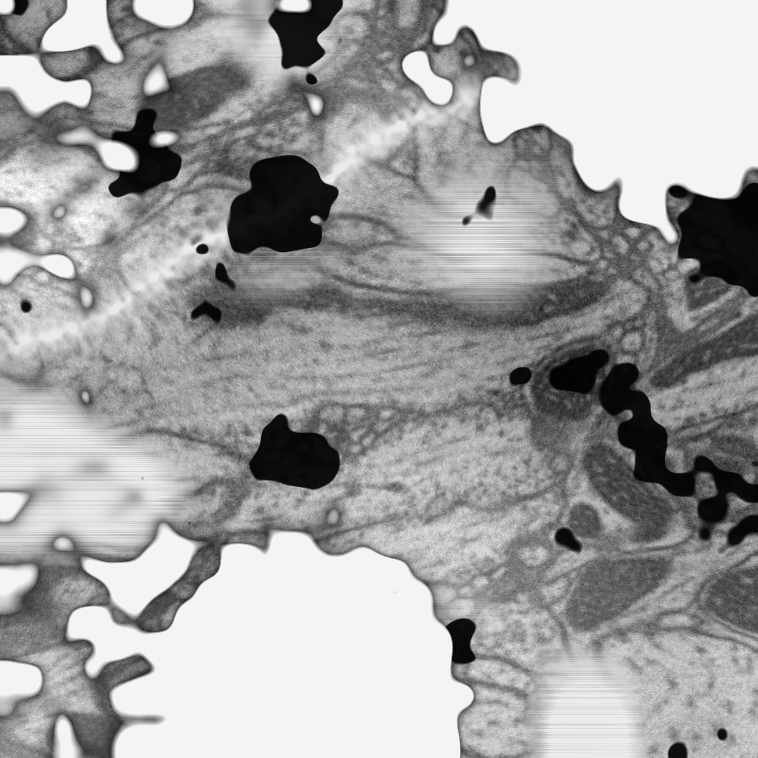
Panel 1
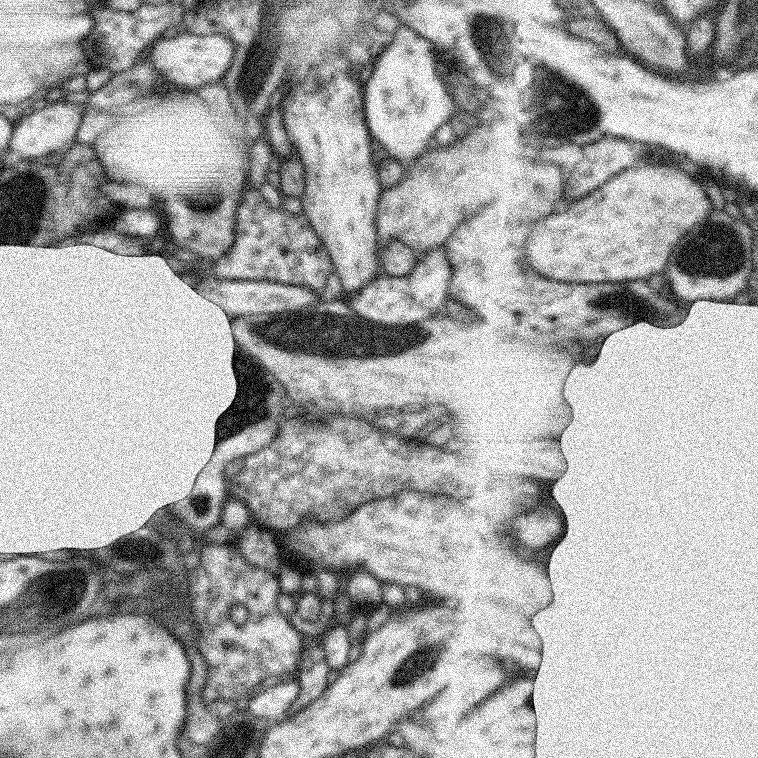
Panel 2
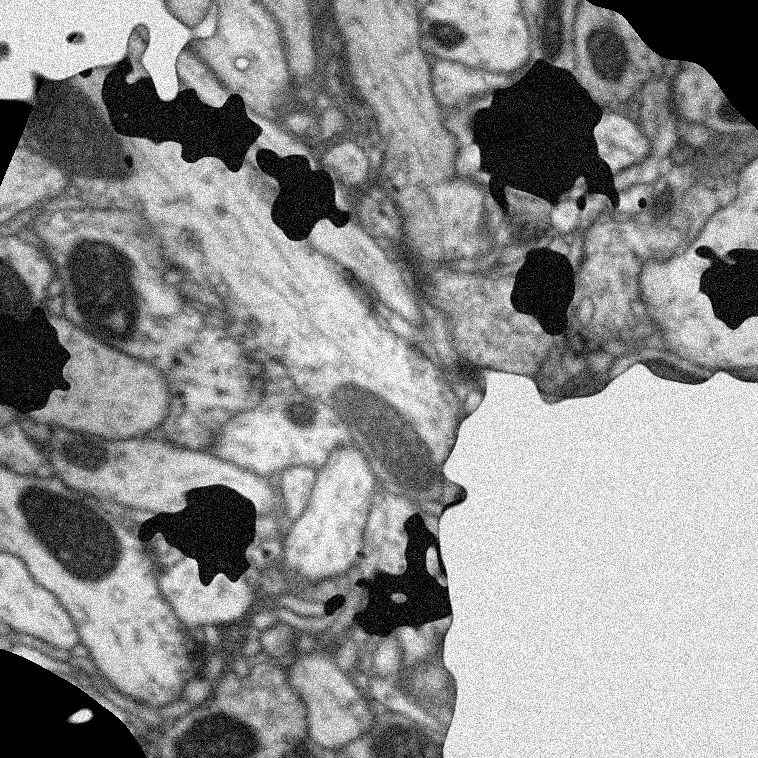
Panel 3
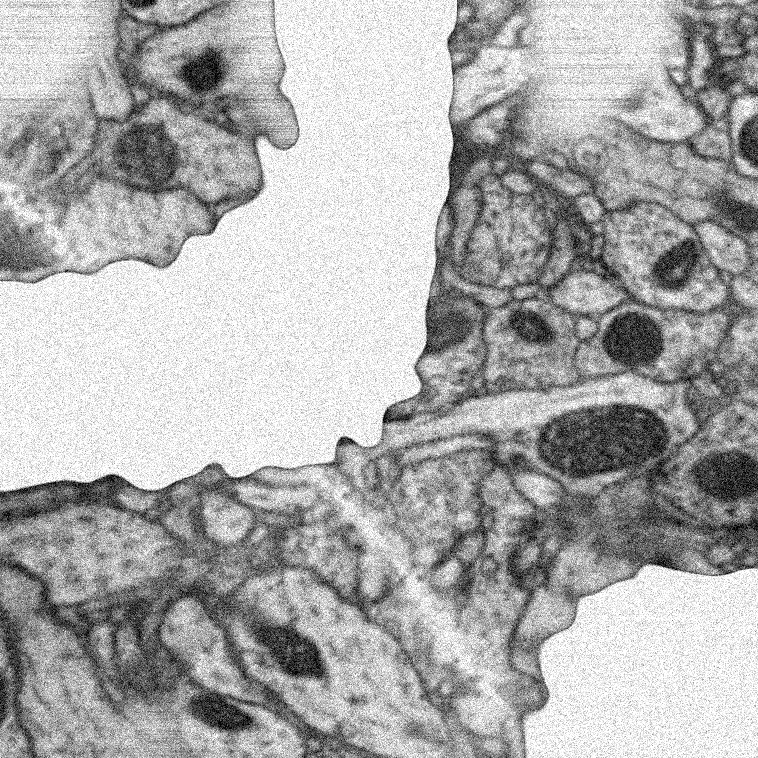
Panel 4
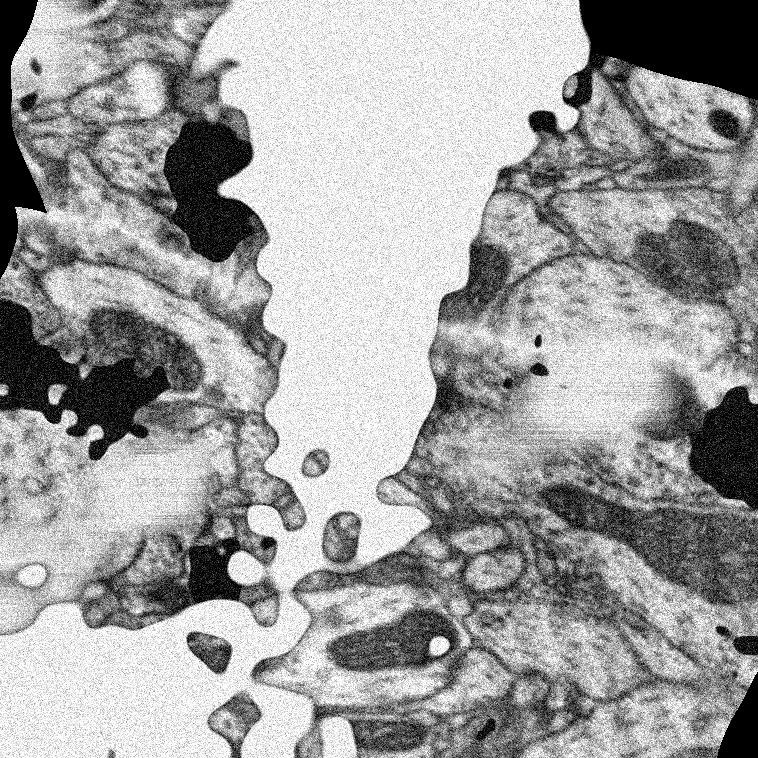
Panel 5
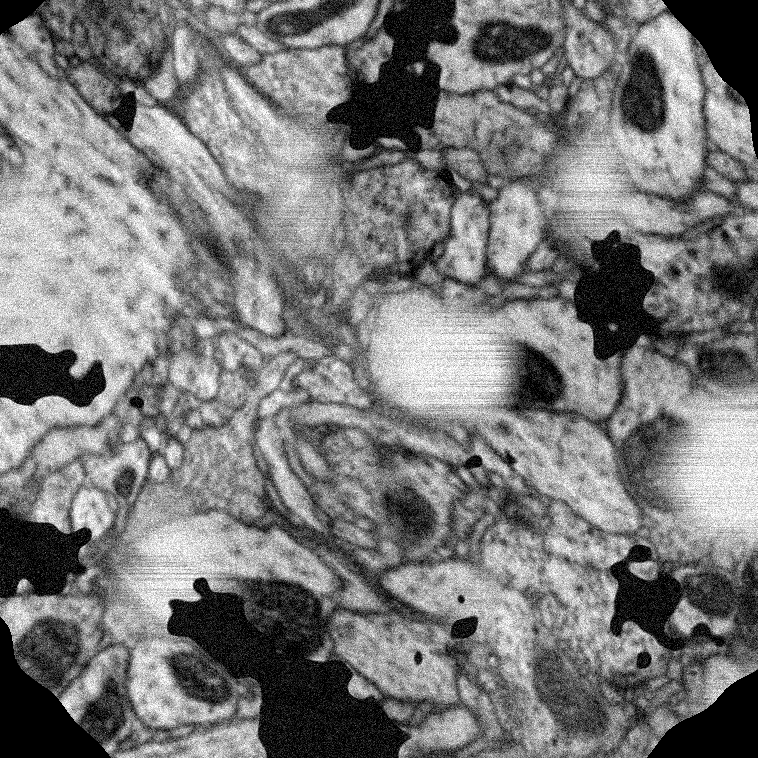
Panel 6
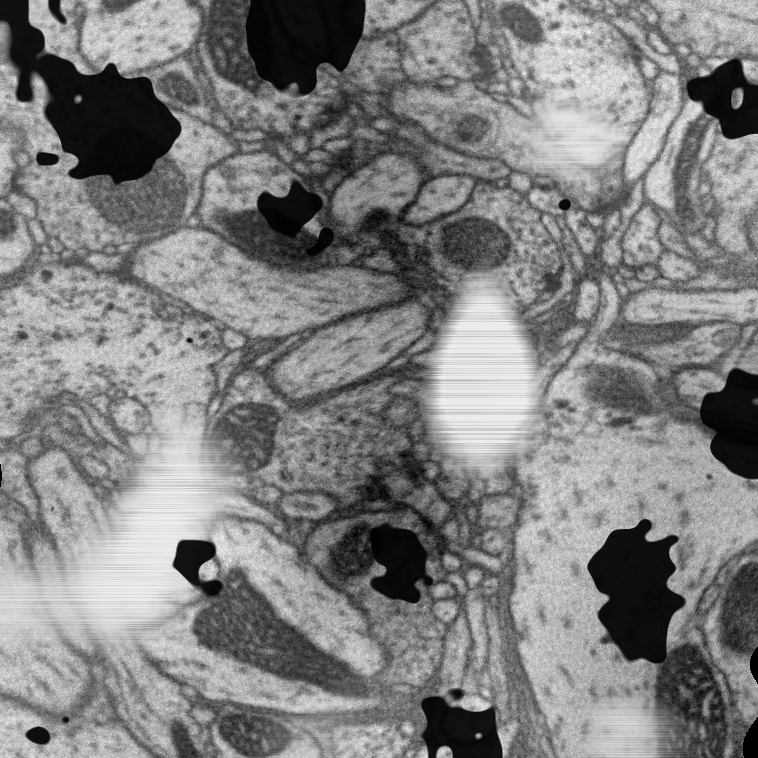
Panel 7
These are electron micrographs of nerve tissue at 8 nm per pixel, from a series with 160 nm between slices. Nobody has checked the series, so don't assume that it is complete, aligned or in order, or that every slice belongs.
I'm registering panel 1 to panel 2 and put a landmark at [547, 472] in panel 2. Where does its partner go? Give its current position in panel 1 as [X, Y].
[245, 485]

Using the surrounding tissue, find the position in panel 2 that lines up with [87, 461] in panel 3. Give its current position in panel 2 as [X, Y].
[544, 183]

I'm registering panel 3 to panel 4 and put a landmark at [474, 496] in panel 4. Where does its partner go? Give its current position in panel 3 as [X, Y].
[527, 348]

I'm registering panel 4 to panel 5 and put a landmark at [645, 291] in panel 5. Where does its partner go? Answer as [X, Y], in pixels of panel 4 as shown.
[158, 216]

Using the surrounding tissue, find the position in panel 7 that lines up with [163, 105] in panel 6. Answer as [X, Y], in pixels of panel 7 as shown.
[713, 372]

